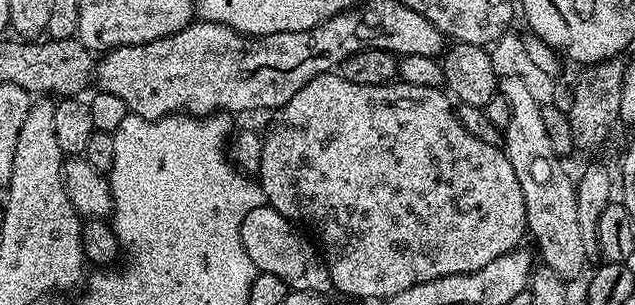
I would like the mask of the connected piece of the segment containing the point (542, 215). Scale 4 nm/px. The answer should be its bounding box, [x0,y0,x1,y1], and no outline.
[501,77,589,282]

